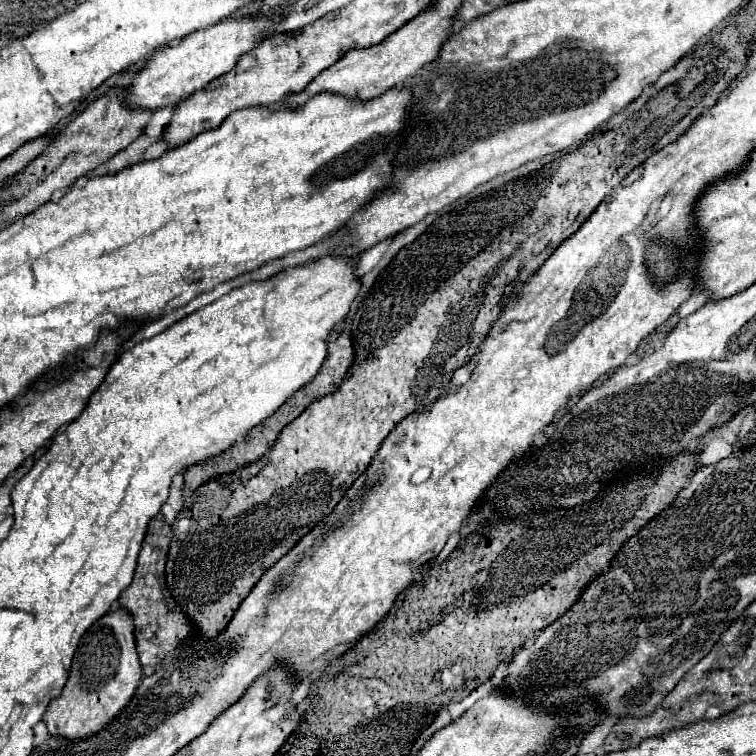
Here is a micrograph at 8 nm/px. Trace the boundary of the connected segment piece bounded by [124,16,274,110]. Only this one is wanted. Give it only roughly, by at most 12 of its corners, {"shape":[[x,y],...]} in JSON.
{"shape":[[274,16],[218,22],[148,60],[132,108],[176,106],[234,68]]}

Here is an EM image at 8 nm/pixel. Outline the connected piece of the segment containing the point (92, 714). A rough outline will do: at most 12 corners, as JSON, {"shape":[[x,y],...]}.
{"shape":[[134,620],[82,636],[44,722],[78,742],[106,730],[142,680]]}

